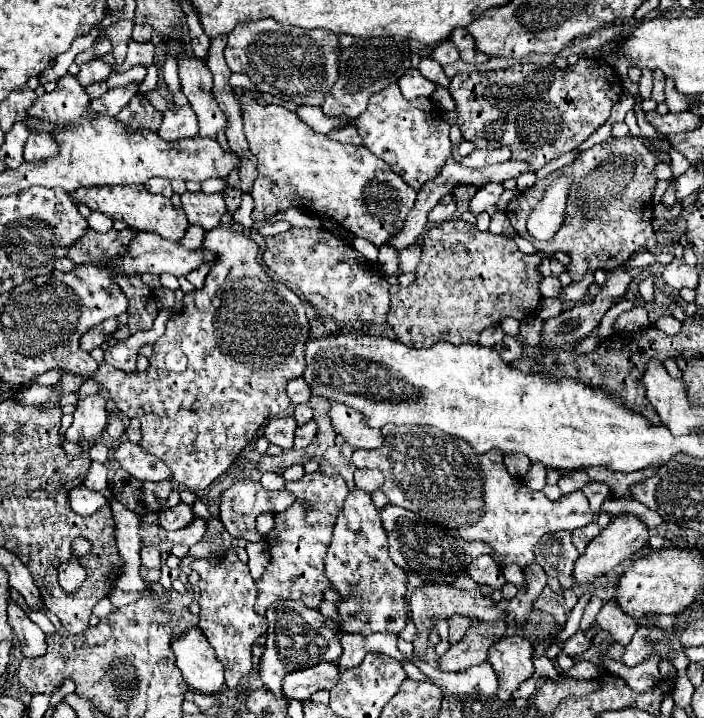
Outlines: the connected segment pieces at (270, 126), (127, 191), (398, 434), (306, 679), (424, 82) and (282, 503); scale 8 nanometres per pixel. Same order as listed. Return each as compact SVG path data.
M246 96L240 98L240 104L244 108L244 136L250 152L258 158L258 178L252 186L254 222L262 222L266 216L276 214L278 210L302 206L314 212L328 212L342 228L370 240L374 246L382 246L390 236L400 232L406 214L416 202L416 192L398 174L394 174L384 160L374 156L366 146L340 144L328 136L312 132L294 112L282 106L260 106Z
M94 186L94 188L80 188L74 194L74 202L86 202L90 210L98 210L108 214L112 220L126 222L136 232L154 232L166 240L180 240L190 226L182 208L174 208L170 198L160 194L150 194L144 186Z
M396 426L384 440L382 448L376 450L356 450L352 456L356 468L376 468L384 472L386 480L382 484L382 492L390 498L390 504L410 510L418 516L424 516L436 524L448 526L456 530L464 540L486 542L494 550L494 558L504 564L520 564L522 568L534 560L534 546L544 534L558 530L576 530L584 528L594 520L594 512L582 490L560 496L558 500L548 500L544 492L530 490L524 480L508 474L502 452L490 450L486 454L476 454L470 444L458 440L454 436L446 436L438 432L438 428L422 428L422 426Z
M322 662L312 668L290 672L282 682L282 694L288 700L308 700L310 694L332 688L334 680L338 680L338 666L334 662Z
M410 70L406 72L406 76L402 76L402 80L398 82L400 84L400 90L402 94L406 96L406 100L414 100L418 96L426 96L426 98L432 98L434 90L436 90L436 84L430 82L428 78L424 78L418 70Z
M240 480L220 494L220 522L226 526L226 530L230 532L232 538L234 538L234 530L238 530L238 536L244 538L246 542L260 540L260 536L256 532L256 518L264 513L282 512L292 504L294 504L294 496L288 490L270 492L270 490L262 488L262 484L256 480Z

